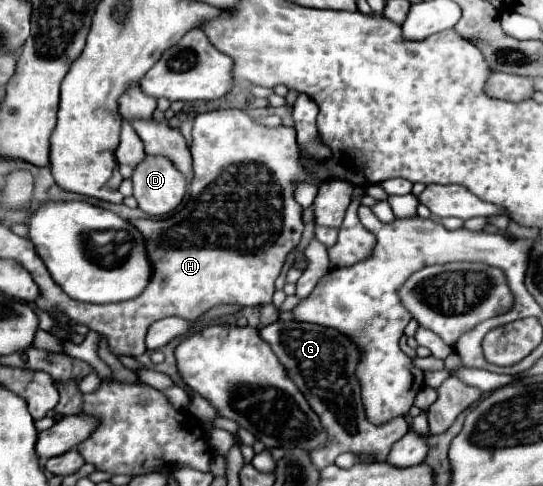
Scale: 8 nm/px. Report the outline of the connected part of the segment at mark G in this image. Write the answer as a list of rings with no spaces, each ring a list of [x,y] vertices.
[[[280,319],[262,327],[260,337],[272,347],[274,355],[282,361],[288,377],[292,377],[296,387],[304,393],[306,401],[320,417],[328,433],[328,445],[310,453],[310,459],[318,469],[332,465],[334,459],[346,451],[354,455],[374,455],[378,461],[386,461],[392,445],[408,433],[408,423],[404,421],[404,417],[396,417],[386,425],[378,427],[366,419],[360,401],[360,383],[354,375],[360,353],[350,339],[346,339],[334,329]]]

